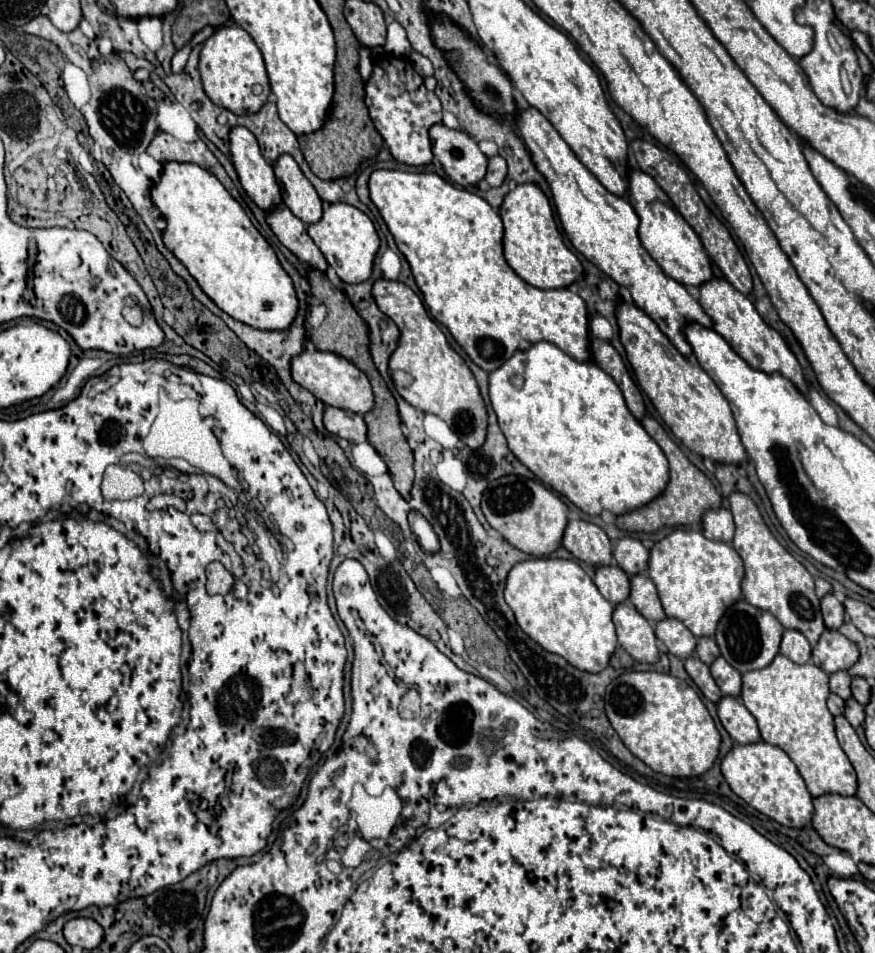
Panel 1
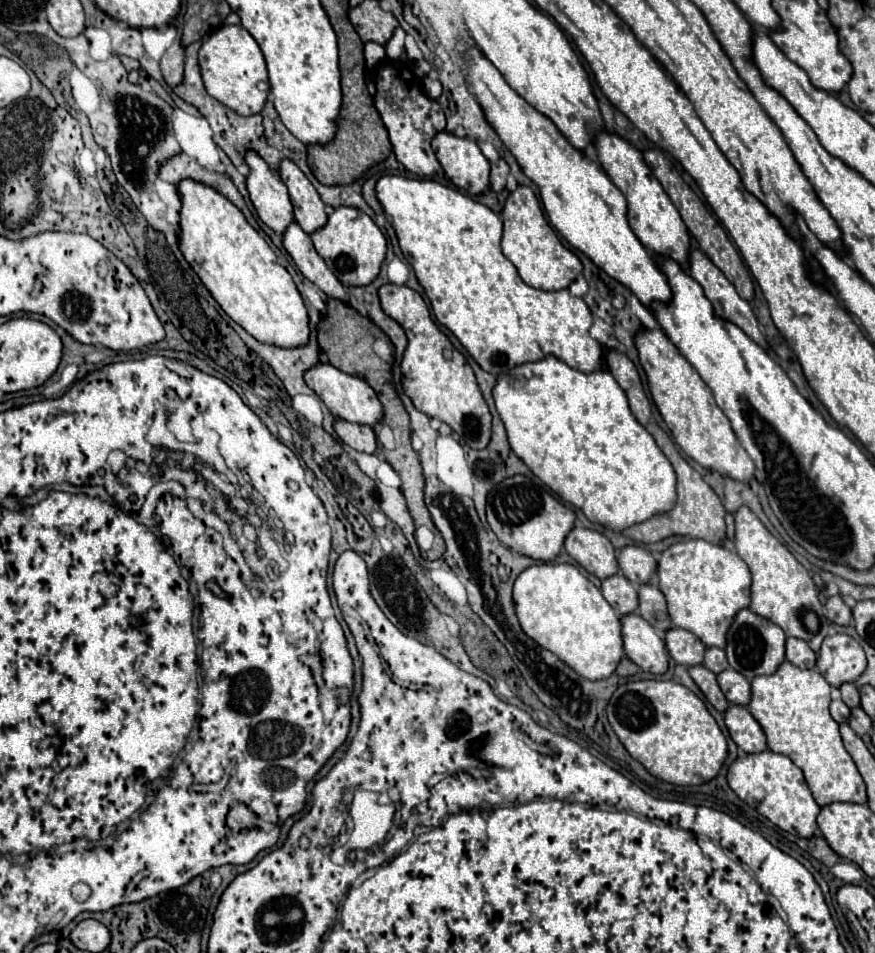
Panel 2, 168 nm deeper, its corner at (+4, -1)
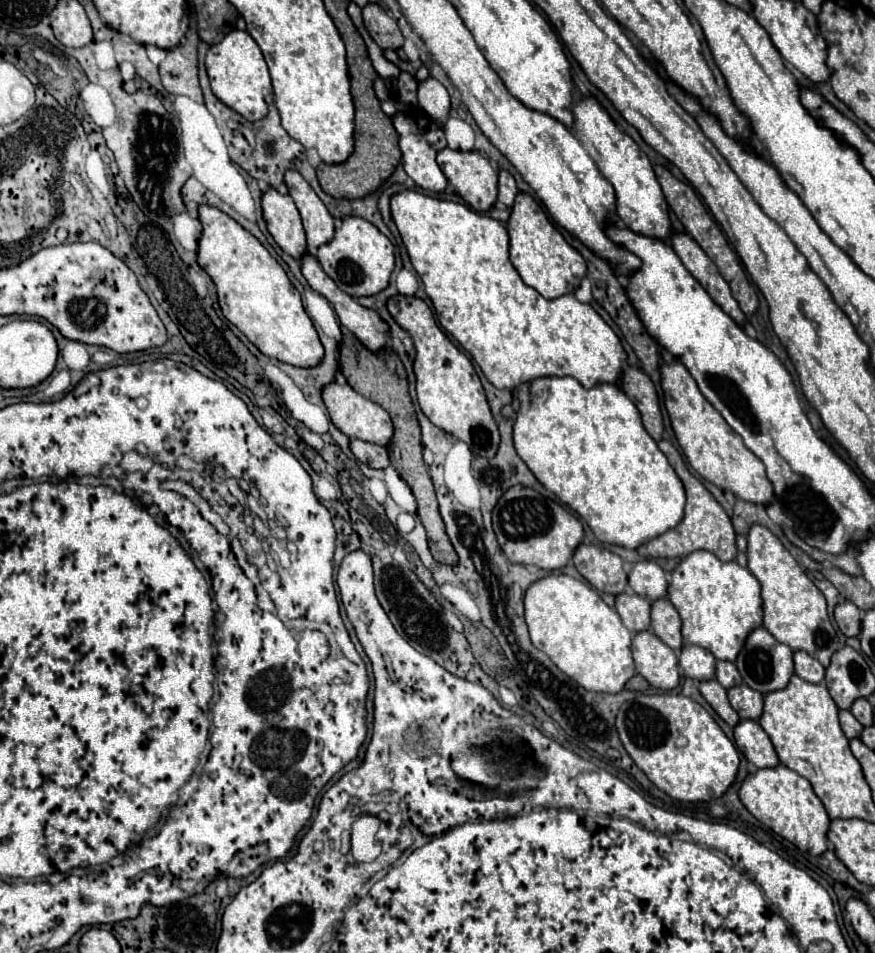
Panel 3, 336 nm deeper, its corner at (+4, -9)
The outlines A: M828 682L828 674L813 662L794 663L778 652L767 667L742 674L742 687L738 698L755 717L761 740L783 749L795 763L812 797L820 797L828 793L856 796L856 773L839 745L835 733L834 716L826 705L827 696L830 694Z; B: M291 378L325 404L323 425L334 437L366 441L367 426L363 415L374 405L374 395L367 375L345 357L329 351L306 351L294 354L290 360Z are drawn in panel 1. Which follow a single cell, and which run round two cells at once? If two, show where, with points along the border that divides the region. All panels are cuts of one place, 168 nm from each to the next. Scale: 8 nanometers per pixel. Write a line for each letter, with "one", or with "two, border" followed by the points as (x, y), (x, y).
A: one
B: two, border (325, 406), (330, 404), (346, 408), (358, 412), (362, 416)

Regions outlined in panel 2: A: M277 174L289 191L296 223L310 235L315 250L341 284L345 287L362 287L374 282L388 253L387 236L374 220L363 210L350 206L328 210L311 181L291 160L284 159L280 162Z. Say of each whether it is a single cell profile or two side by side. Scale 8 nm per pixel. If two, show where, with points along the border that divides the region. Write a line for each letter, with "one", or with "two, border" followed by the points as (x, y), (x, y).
A: two, border (329, 210), (325, 223), (309, 234)

